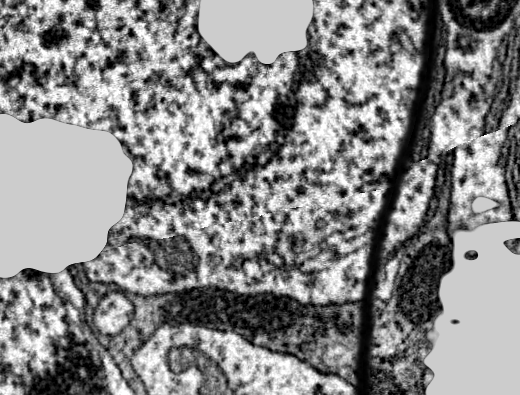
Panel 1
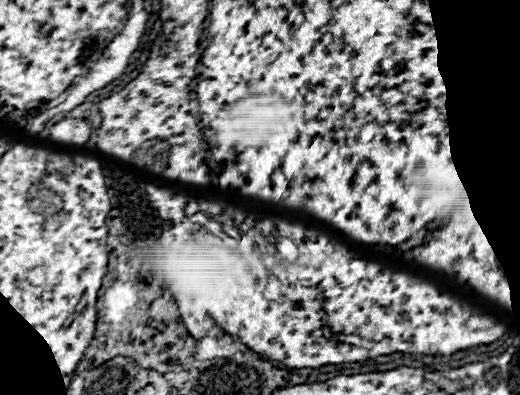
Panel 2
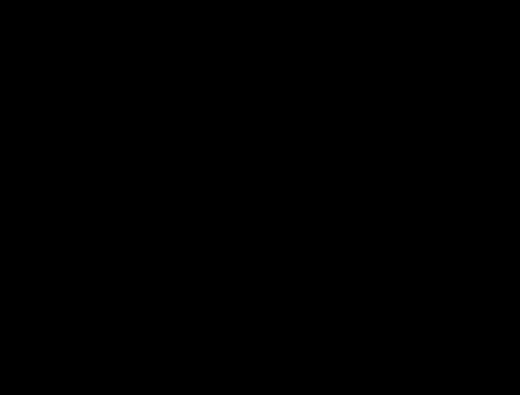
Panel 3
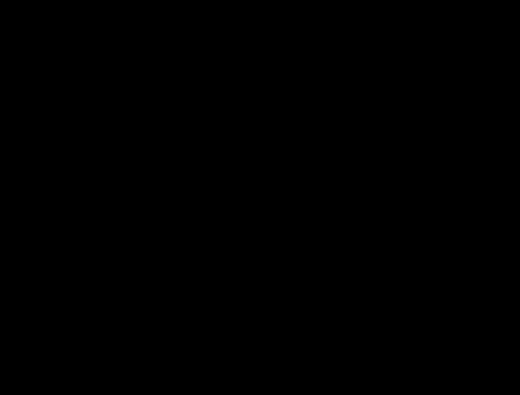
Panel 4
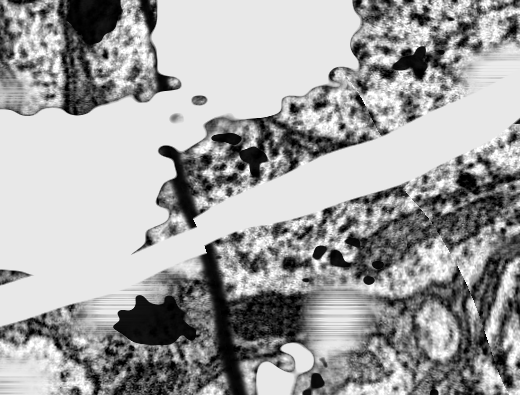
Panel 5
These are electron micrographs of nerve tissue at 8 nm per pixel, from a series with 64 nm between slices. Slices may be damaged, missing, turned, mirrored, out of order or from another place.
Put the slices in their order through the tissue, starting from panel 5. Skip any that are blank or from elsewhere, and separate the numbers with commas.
5, 1, 2

